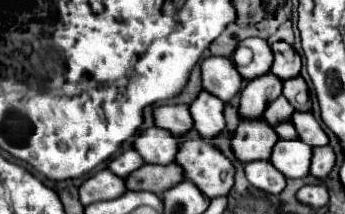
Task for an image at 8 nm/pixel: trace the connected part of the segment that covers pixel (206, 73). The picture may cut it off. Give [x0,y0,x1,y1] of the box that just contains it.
[201,56,243,102]

